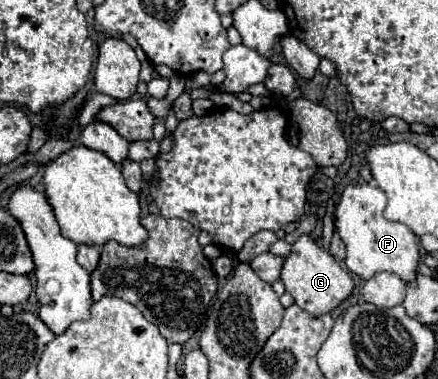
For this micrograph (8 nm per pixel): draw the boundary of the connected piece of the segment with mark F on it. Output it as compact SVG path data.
M371 183L349 185L343 191L335 215L337 215L337 231L347 249L345 265L351 273L359 275L361 279L371 279L381 271L389 271L399 275L405 283L413 285L413 279L417 277L417 269L419 269L417 237L407 225L393 223L383 217L385 203L387 203L387 195Z

